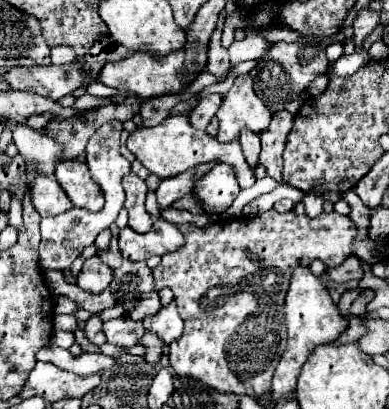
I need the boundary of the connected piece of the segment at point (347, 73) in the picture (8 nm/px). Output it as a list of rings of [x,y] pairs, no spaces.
[[[355,51],[353,55],[343,55],[339,57],[333,65],[331,65],[331,75],[337,75],[337,77],[351,77],[353,73],[357,73],[363,65],[367,65],[369,61],[369,55],[367,51]]]

